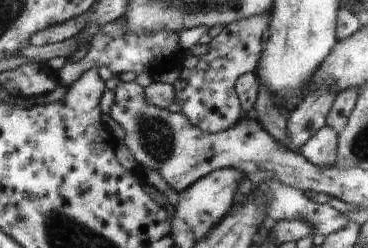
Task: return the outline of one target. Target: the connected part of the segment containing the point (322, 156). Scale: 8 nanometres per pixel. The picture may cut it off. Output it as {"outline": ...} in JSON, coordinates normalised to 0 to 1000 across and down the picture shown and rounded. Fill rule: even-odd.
{"outline":[[[883,504],[818,593],[818,629],[859,673],[905,673],[918,548],[897,508]]]}

